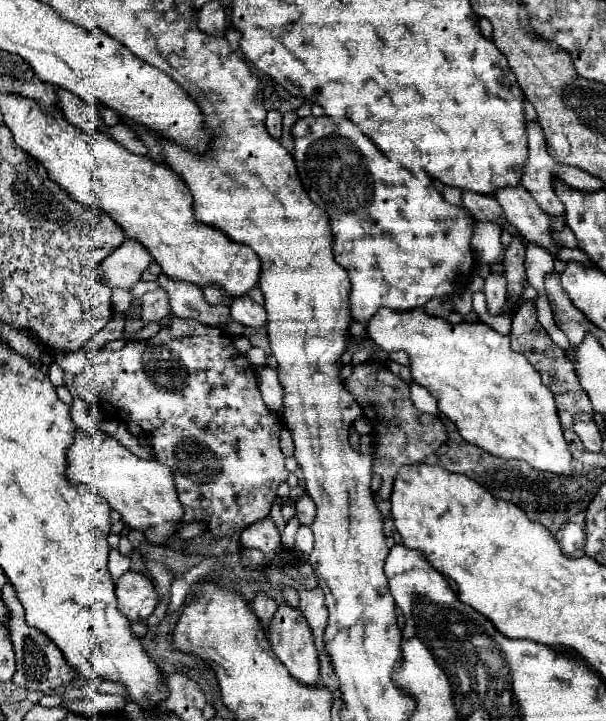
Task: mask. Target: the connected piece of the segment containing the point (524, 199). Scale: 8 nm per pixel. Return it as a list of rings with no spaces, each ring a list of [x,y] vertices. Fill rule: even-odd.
[[[523,186],[501,188],[497,190],[495,198],[499,200],[509,224],[515,226],[527,242],[545,248],[553,256],[563,248],[557,240],[551,238],[551,220],[545,218],[533,196]]]

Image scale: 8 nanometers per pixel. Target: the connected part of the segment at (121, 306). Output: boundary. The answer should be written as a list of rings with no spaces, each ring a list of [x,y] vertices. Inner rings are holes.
[[[113,290],[113,310],[115,312],[127,312],[133,304],[131,290]]]

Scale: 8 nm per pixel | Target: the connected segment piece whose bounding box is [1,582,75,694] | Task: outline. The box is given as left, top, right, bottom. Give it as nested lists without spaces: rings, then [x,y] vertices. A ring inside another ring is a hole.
[[[9,582],[1,588],[3,592],[3,600],[5,606],[11,612],[9,618],[9,636],[11,636],[11,644],[15,650],[15,658],[17,658],[17,672],[13,676],[13,682],[25,690],[33,690],[33,692],[41,692],[41,694],[51,694],[53,690],[67,686],[75,680],[75,672],[73,668],[69,668],[65,664],[65,658],[61,654],[61,650],[39,630],[25,626],[25,618],[23,618],[23,606],[21,602],[15,598],[15,590],[13,586],[9,586]]]

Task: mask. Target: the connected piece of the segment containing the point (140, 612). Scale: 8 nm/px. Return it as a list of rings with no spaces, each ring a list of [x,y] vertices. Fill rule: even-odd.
[[[125,572],[115,588],[117,608],[131,622],[147,622],[157,608],[157,592],[151,580],[139,572]]]

